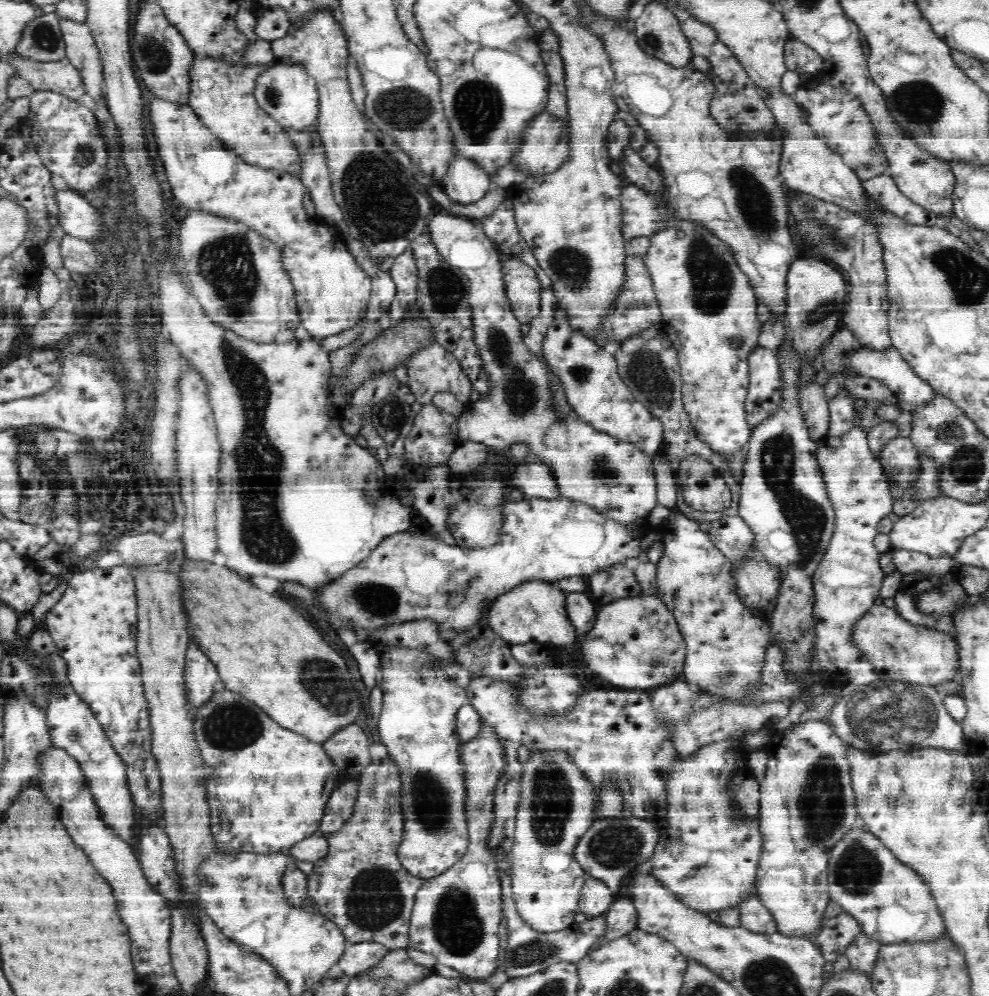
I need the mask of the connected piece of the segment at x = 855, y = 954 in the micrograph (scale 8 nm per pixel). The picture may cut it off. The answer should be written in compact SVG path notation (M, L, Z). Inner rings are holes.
M866 935L857 938L856 942L850 944L845 952L851 964L851 970L866 975L866 978L871 980L881 945L880 942L873 941Z

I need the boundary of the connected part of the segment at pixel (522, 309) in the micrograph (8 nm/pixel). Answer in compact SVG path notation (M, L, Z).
M514 256L503 258L504 283L512 313L521 322L529 323L540 315L540 293L545 287L534 267Z

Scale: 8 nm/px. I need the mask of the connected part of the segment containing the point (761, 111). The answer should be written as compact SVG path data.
M672 1L666 2L675 11L679 18L681 31L688 40L692 56L706 58L709 65L708 76L715 86L715 95L711 100L710 114L725 132L739 140L746 140L754 136L762 136L764 140L774 141L775 132L778 131L772 111L767 101L754 84L752 78L745 72L735 54L716 36L712 28L698 22L692 15L677 10Z

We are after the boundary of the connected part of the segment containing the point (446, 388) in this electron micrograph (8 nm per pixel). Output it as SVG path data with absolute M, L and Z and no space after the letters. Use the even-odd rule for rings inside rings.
M434 345L431 349L424 349L419 352L415 360L407 366L407 374L409 375L409 392L415 396L419 406L431 403L434 395L439 393L447 393L454 395L461 403L468 405L470 396L472 396L473 384L471 378L464 372L461 364L447 353L442 346Z

